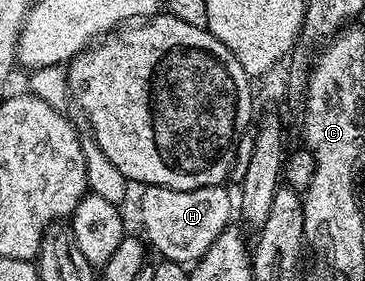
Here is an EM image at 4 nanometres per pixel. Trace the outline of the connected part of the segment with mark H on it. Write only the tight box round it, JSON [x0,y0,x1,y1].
[139,186,233,265]

